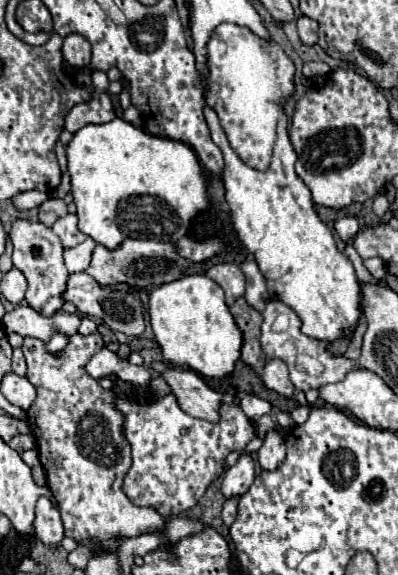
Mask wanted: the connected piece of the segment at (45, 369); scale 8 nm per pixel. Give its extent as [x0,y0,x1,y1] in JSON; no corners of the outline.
[22,332,166,544]

